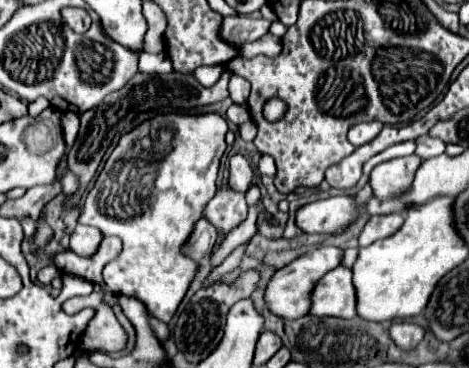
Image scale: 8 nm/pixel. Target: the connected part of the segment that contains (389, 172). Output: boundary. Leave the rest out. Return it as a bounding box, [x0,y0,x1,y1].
[370,154,422,200]

